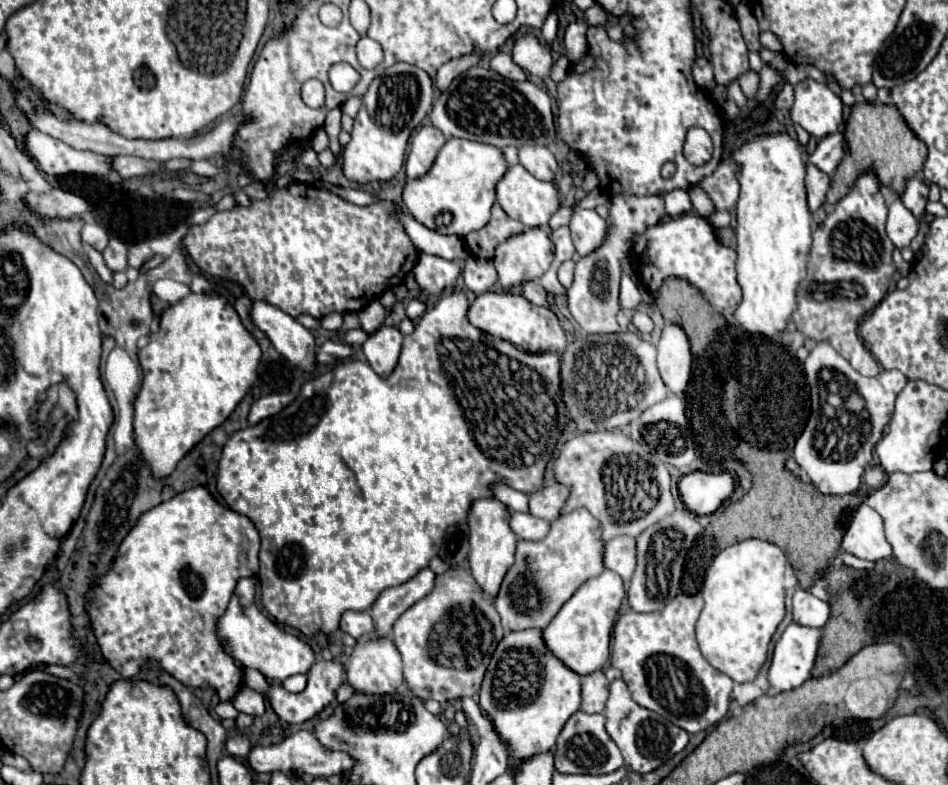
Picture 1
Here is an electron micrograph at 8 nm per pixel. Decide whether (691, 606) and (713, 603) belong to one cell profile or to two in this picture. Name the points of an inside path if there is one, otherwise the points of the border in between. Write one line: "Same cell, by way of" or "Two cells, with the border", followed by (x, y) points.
Two cells, with the border (702, 598), (704, 607), (695, 627), (695, 635), (700, 652), (716, 670), (723, 672), (733, 681)

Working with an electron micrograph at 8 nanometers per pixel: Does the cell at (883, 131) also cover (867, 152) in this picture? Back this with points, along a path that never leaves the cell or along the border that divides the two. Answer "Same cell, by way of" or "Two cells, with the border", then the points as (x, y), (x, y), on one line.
Same cell, by way of (880, 145)

